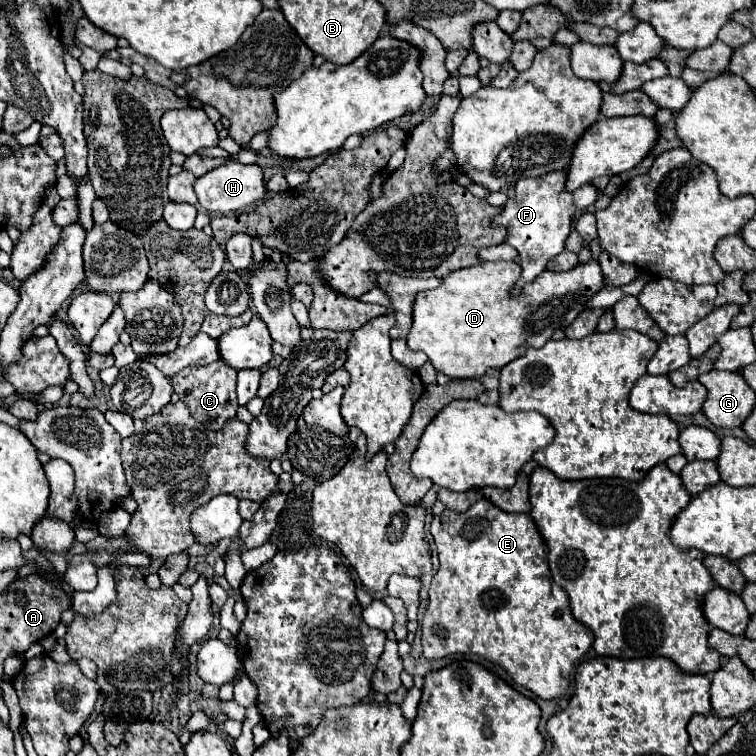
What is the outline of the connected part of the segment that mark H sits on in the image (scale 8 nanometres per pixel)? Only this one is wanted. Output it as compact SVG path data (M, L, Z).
M229 161L225 165L219 165L215 169L211 169L209 173L201 175L195 179L195 195L199 199L199 205L209 211L209 213L217 213L217 215L229 215L231 211L243 211L253 203L259 203L267 189L265 189L265 179L263 179L263 169L259 165L243 165L239 161Z

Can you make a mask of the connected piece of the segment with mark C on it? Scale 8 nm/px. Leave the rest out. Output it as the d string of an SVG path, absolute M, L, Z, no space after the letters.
M215 361L211 365L205 367L187 367L183 369L183 373L177 373L171 379L173 391L179 395L179 399L187 405L189 413L203 423L207 429L219 431L225 421L235 417L237 411L237 395L235 395L235 383L237 383L237 373L235 369L227 369L227 365L223 365L223 361Z

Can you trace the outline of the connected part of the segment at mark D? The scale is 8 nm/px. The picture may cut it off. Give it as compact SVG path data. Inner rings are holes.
M515 261L481 263L475 267L457 269L441 279L437 289L417 293L413 301L413 325L407 333L407 347L411 351L423 351L437 371L449 375L451 379L473 379L481 377L489 369L501 369L517 357L523 357L527 349L543 347L555 329L565 329L573 319L585 311L587 299L603 289L603 275L597 261L573 267L567 273L543 271L533 283L521 289L519 297L509 297L515 281L519 279L519 265Z

